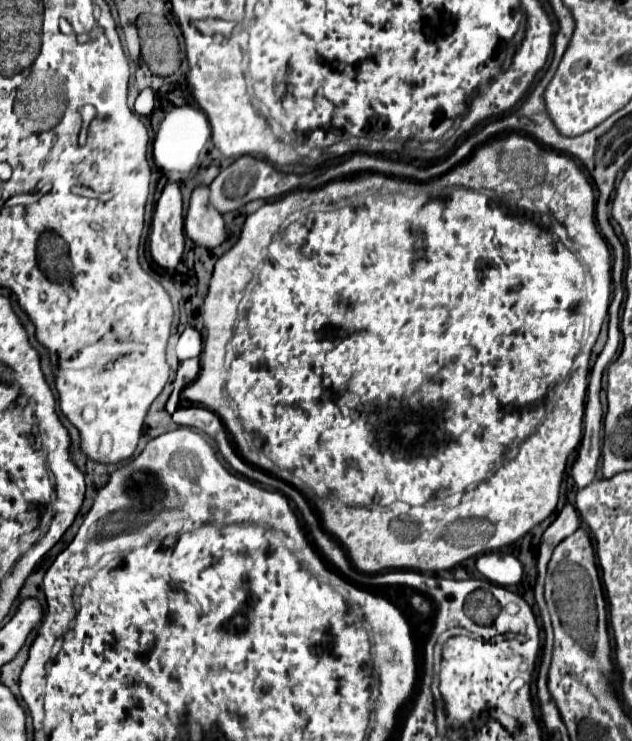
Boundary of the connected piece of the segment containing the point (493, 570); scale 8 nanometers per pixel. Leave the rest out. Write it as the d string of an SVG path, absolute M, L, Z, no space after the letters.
M486 552L476 560L476 568L498 586L512 586L522 578L522 564L508 552Z

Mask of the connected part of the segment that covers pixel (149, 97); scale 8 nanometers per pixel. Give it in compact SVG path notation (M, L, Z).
M144 88L138 98L136 98L136 104L134 104L134 110L142 116L150 116L154 108L154 90L152 88Z

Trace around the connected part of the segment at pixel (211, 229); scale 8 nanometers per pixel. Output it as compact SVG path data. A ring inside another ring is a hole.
M200 184L194 188L184 220L184 230L194 244L204 248L214 248L226 240L228 232L224 228L222 214L216 212L216 208L212 208L208 196L210 196L210 186Z

